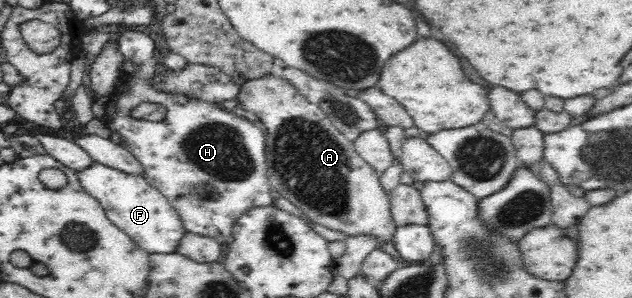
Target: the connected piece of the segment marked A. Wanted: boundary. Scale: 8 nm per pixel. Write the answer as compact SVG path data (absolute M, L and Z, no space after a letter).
M271 73L258 79L249 79L238 85L237 99L244 111L256 115L265 130L265 164L270 187L292 201L309 218L332 230L342 230L349 236L374 232L382 242L390 241L394 229L387 194L379 184L379 174L356 153L353 142L346 139L330 121L322 108L309 103L289 82Z

